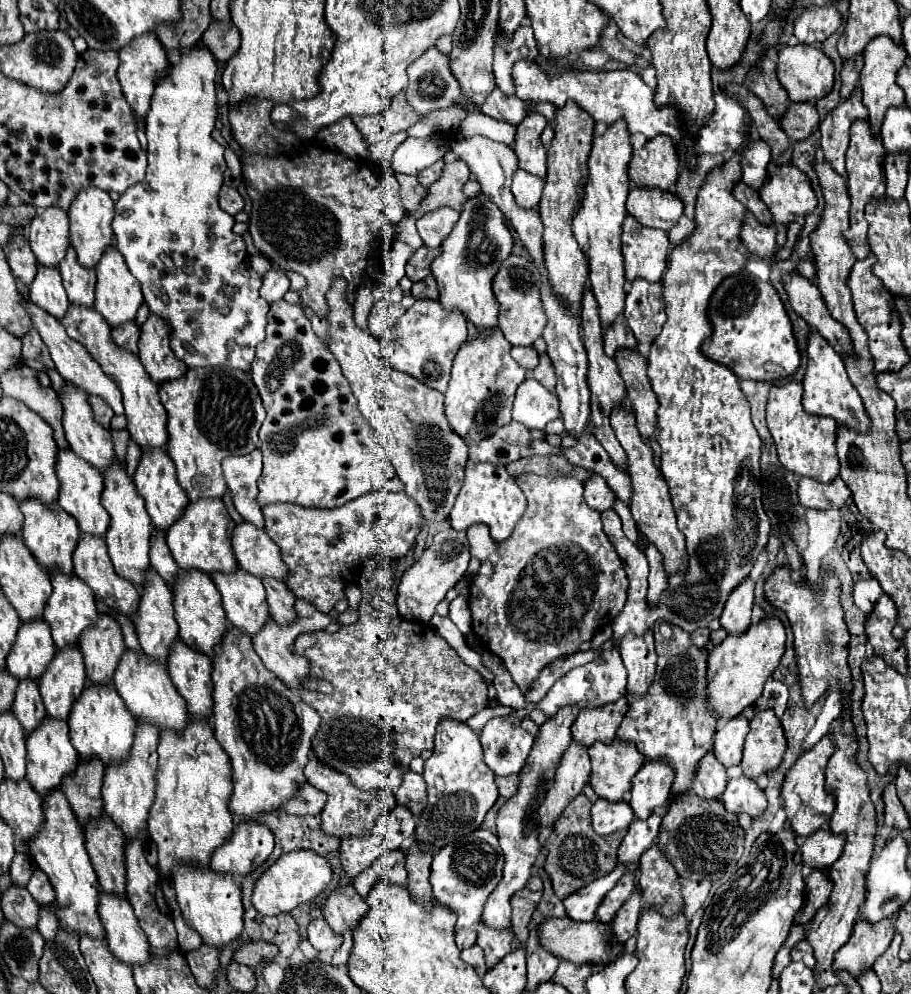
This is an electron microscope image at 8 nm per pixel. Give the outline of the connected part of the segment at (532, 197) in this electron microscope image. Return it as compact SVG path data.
M517 171L513 175L513 185L511 185L511 193L515 195L515 201L519 207L525 209L537 209L541 195L543 195L543 187L545 187L545 179L531 175L527 171Z

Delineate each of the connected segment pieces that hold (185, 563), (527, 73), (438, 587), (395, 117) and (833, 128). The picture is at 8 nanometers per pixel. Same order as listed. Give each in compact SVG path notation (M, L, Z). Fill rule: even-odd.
M199 499L199 503L189 503L185 507L183 517L169 527L165 539L173 559L183 571L201 571L207 575L235 573L239 565L231 547L233 529L235 521L229 517L221 499Z
M521 61L513 67L517 97L523 101L549 101L557 107L563 107L569 99L581 105L595 121L613 125L617 119L623 119L629 127L629 133L643 133L647 139L653 135L669 135L675 143L687 141L687 129L683 113L673 103L659 107L655 103L655 91L643 83L643 79L633 71L565 71L563 75L547 75L533 61Z
M441 531L433 537L433 543L423 551L423 555L401 575L397 585L397 605L399 613L407 621L429 623L435 615L435 607L445 599L445 593L465 575L469 565L469 543L463 531Z
M397 93L393 103L381 111L381 115L375 117L357 117L353 119L353 123L357 125L357 129L363 133L363 137L367 139L367 143L377 143L383 139L389 139L395 131L399 129L407 129L409 125L415 123L415 111L409 107L405 93ZM407 125L407 127L401 127Z
M857 87L851 99L839 103L827 117L821 121L821 149L823 157L831 167L847 179L845 175L845 151L849 147L849 129L855 121L867 121L865 105L861 103L861 89Z

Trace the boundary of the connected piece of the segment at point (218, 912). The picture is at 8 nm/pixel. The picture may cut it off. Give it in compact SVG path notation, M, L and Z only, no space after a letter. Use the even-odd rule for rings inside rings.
M209 867L205 871L181 871L177 879L173 879L177 891L177 903L183 915L183 921L195 929L203 943L221 951L225 945L235 943L243 933L243 903L241 889L231 875L213 875Z

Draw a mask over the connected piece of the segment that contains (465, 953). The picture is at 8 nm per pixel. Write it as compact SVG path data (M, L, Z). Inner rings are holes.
M473 945L473 947L469 947L469 949L463 949L463 951L461 951L461 959L463 959L465 963L473 965L473 969L477 971L479 977L483 977L483 975L487 973L485 955L483 955L483 951L481 951L479 945Z

